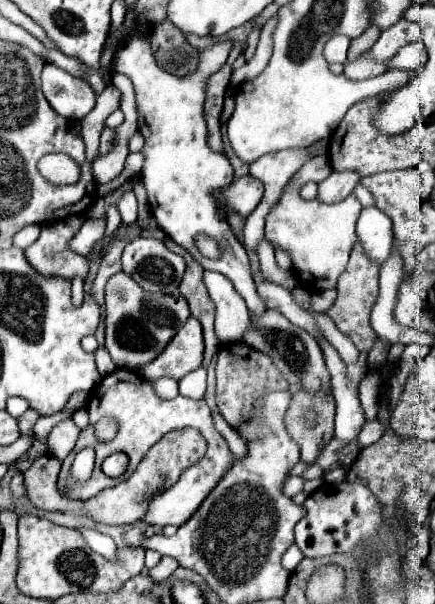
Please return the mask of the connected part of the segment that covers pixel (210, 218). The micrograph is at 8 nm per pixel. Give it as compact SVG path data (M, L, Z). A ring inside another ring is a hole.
M129 35L123 45L117 47L113 57L113 73L123 73L131 79L137 99L139 133L145 139L141 149L145 161L141 167L141 181L147 189L149 209L157 219L157 225L171 237L177 245L185 247L203 269L223 273L231 279L237 293L245 299L251 315L259 315L265 309L261 297L257 295L255 281L249 271L249 259L245 247L233 235L225 211L217 205L213 193L219 187L227 187L233 181L233 167L225 155L217 155L207 145L207 125L203 119L203 99L205 99L205 79L219 71L229 53L233 41L223 41L199 51L197 71L193 75L175 77L157 67L153 51L149 47L149 35ZM207 235L217 241L221 249L219 259L207 259L195 247L195 237Z

